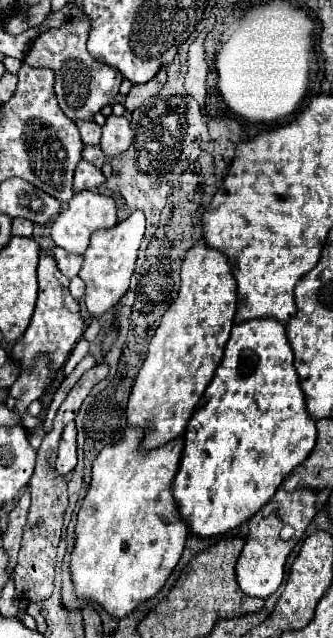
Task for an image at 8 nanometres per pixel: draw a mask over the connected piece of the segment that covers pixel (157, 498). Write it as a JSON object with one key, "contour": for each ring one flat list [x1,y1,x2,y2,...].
{"contour":[[127,425,123,439,115,445,107,445,95,457,91,485,77,513,75,547,69,563,75,595,79,599,99,603,115,619,127,617,143,601,155,597,161,591,175,569,189,535,189,531,185,531,185,523,181,523,181,519,177,519,177,511,173,511,173,499,169,499,169,487,173,475,177,473,177,459,181,455,181,437,149,453,139,453,141,435,141,429]]}

